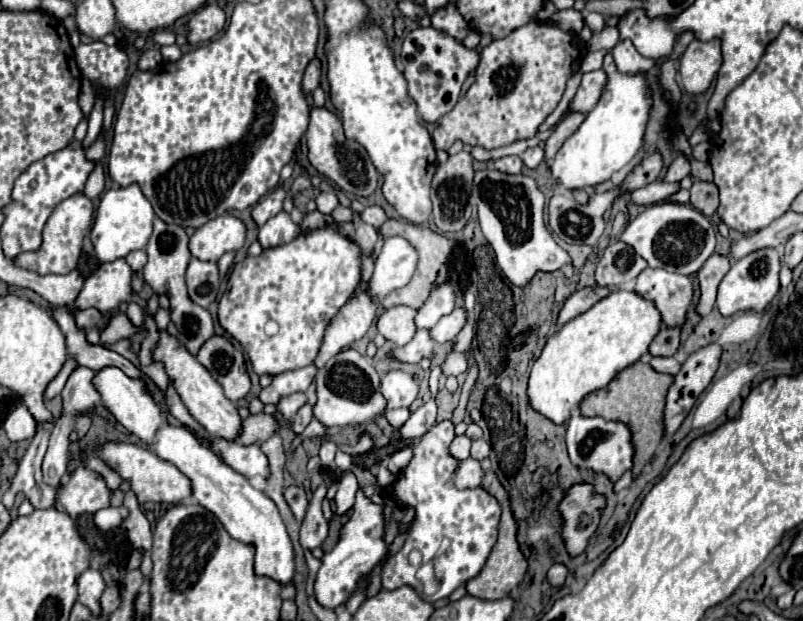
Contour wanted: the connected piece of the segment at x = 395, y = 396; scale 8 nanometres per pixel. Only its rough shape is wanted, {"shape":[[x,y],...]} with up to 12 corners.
{"shape":[[403,370],[381,378],[387,410],[409,408],[417,382]]}

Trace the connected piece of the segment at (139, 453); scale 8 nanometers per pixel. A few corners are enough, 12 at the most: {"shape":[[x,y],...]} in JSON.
{"shape":[[109,442],[99,456],[143,502],[179,504],[191,480],[147,448]]}

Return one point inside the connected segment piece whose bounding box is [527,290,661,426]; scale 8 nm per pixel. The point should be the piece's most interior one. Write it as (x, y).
(585, 354)

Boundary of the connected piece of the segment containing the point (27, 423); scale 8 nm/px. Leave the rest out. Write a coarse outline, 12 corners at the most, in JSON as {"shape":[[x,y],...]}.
{"shape":[[25,404],[7,416],[11,442],[35,436],[37,422]]}

